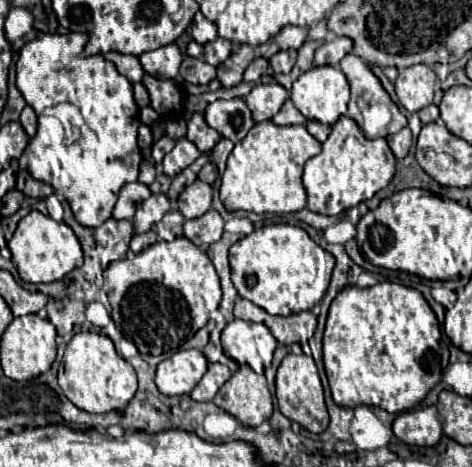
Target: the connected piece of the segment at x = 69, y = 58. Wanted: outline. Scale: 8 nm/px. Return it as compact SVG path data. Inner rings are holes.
M43 34L41 38L27 42L21 48L21 54L17 60L17 88L23 94L25 102L35 110L37 120L39 120L37 134L31 138L31 142L23 154L27 172L35 180L41 180L41 182L53 186L55 194L61 194L69 202L75 220L81 226L95 228L111 218L119 190L127 182L137 182L143 154L137 146L137 130L141 126L141 120L139 120L139 108L133 98L133 86L103 56L83 56L83 49L88 39L85 34L65 34L65 36ZM59 102L69 102L69 104L77 106L85 120L85 124L81 128L81 138L69 146L63 144L63 128L61 128L59 120L43 114L45 108L55 106Z

